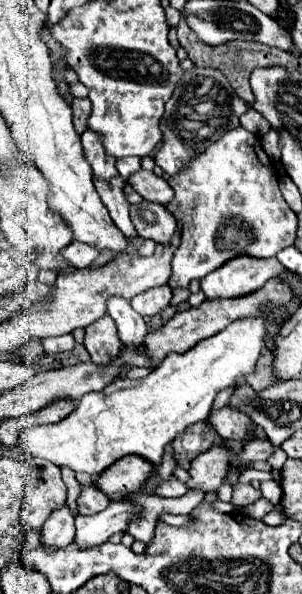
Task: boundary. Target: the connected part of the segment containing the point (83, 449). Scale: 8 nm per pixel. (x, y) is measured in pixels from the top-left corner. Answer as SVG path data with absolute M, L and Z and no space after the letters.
M264 308L258 316L234 320L184 354L168 354L164 362L142 380L120 378L104 388L104 392L82 396L76 410L64 420L48 426L32 426L22 432L20 448L24 456L46 458L52 464L92 476L100 476L108 466L128 454L144 456L158 468L164 446L190 424L204 422L220 390L236 386L236 380L256 370L258 358L268 348L270 324L282 326L284 320L274 308Z

